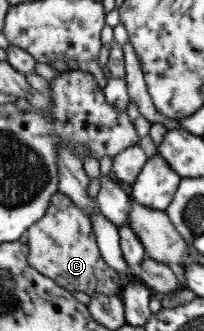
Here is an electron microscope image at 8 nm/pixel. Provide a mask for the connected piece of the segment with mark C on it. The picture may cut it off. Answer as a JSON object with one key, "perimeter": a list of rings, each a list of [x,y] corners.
{"perimeter":[[[59,190],[52,194],[49,201],[42,218],[29,225],[27,229],[29,266],[70,293],[84,292],[87,296],[118,295],[124,280],[101,259],[90,220],[80,212],[78,207],[74,206],[68,196]]]}

